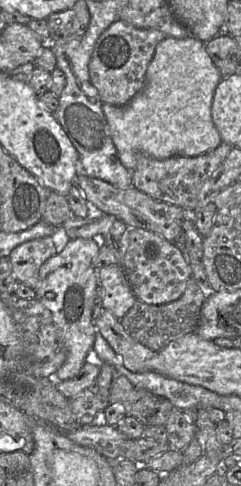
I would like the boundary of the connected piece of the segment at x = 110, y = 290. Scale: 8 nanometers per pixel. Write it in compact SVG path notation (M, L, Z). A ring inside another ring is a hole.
M112 264L98 269L97 273L103 289L103 309L122 319L137 300L123 268L120 264Z

